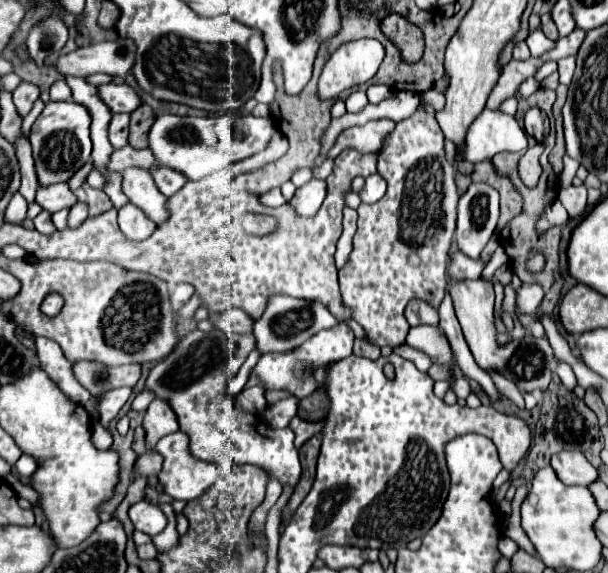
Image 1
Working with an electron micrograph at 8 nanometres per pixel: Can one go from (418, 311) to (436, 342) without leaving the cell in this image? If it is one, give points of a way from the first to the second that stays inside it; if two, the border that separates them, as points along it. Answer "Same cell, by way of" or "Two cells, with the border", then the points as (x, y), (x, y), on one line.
Two cells, with the border (409, 327), (419, 326), (420, 324), (438, 325)

